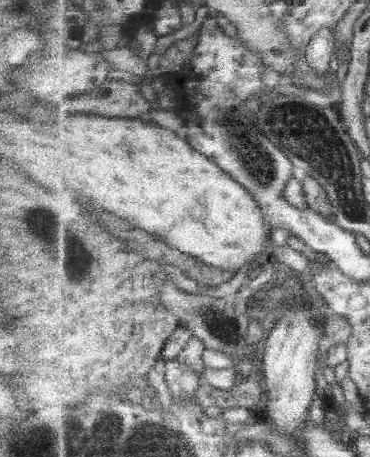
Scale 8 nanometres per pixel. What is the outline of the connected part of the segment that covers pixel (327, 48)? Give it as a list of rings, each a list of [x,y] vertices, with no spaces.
[[[330,28],[322,29],[310,41],[310,45],[307,48],[308,62],[310,67],[314,67],[318,71],[318,75],[322,75],[322,77],[330,76],[330,63],[334,59],[337,47],[336,34]]]

